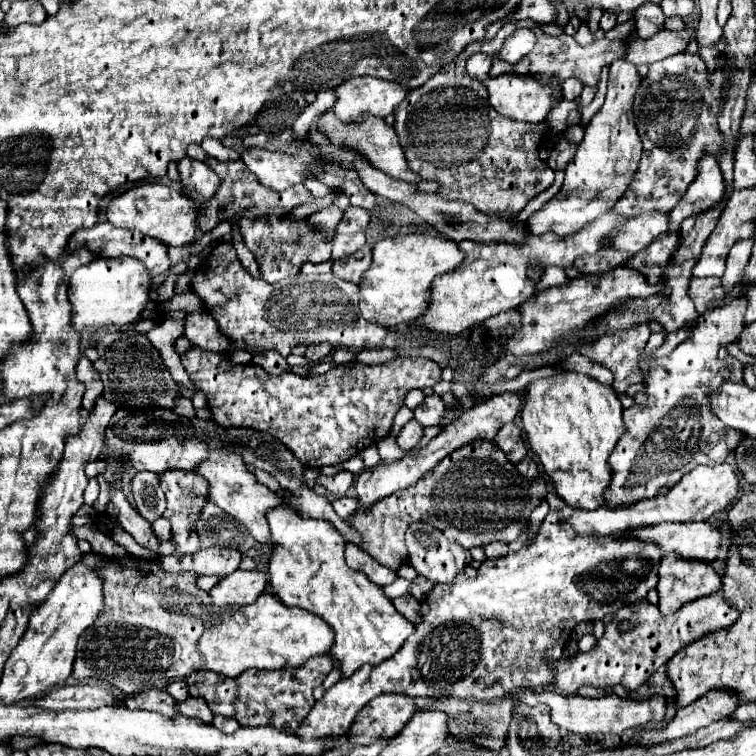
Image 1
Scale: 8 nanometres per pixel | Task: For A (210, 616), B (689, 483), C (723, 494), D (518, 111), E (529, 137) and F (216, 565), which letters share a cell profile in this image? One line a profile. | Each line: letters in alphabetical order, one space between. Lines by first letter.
A
B C
D
E
F

